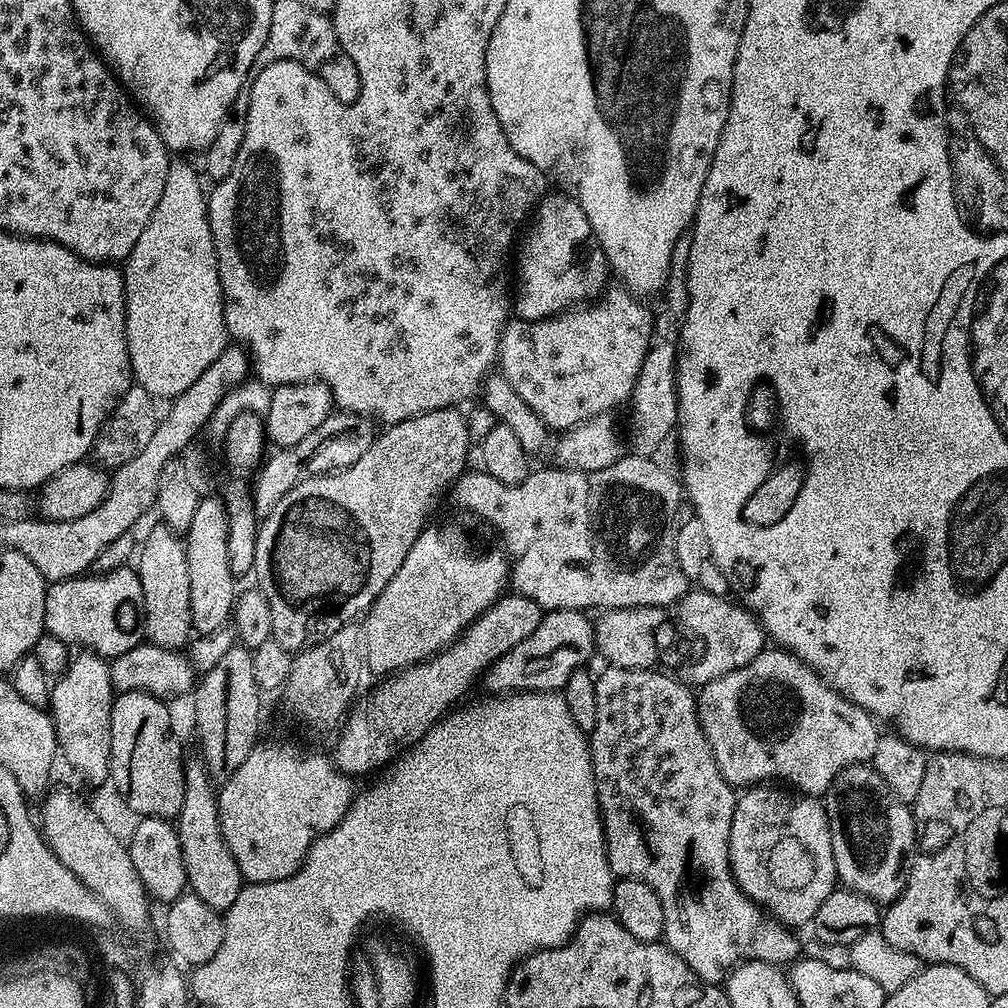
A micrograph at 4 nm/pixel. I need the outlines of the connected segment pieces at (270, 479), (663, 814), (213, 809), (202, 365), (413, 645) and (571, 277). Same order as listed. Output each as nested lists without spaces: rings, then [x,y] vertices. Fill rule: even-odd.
[[[336,410],[326,418],[326,422],[322,422],[322,426],[318,426],[318,430],[312,431],[311,434],[306,434],[306,438],[302,438],[302,442],[298,442],[289,448],[276,448],[273,451],[273,456],[270,457],[271,455],[269,455],[259,465],[258,471],[255,473],[255,476],[257,475],[256,481],[253,482],[252,488],[250,487],[252,507],[256,509],[257,517],[263,518],[268,516],[270,510],[274,510],[274,506],[278,506],[278,502],[282,502],[282,498],[286,498],[286,494],[305,475],[306,469],[304,467],[307,466],[308,460],[315,458],[316,451],[327,440],[336,440],[339,436],[346,435],[351,428],[356,428],[356,436],[358,439],[364,440],[363,442],[371,442],[378,435],[377,425],[369,417],[359,416],[356,412]]]
[[[606,667],[601,676],[595,677],[596,693],[598,694],[598,715],[594,717],[594,730],[590,734],[590,747],[592,749],[592,769],[596,779],[596,797],[600,803],[600,814],[604,822],[604,844],[608,847],[608,861],[612,867],[612,875],[616,878],[631,878],[646,882],[658,894],[662,902],[662,910],[666,914],[664,923],[663,943],[698,978],[705,984],[719,985],[727,977],[733,968],[746,960],[757,960],[777,966],[788,966],[801,959],[802,940],[795,936],[793,929],[787,924],[781,924],[775,916],[764,911],[760,905],[741,890],[732,873],[732,863],[728,857],[728,843],[730,842],[730,822],[734,818],[736,809],[737,793],[732,785],[722,778],[718,762],[710,750],[710,742],[700,725],[700,719],[696,713],[696,696],[693,689],[685,684],[683,679],[672,676],[663,676],[659,670],[630,669]]]
[[[189,759],[184,766],[184,805],[175,821],[176,833],[182,846],[182,862],[186,866],[188,888],[198,898],[213,909],[223,914],[238,898],[242,887],[242,877],[234,854],[226,846],[220,833],[220,815],[218,814],[217,789],[214,781],[204,769],[199,759]]]
[[[169,159],[162,198],[158,198],[158,206],[154,206],[154,214],[150,214],[150,222],[146,222],[146,230],[142,230],[138,242],[134,242],[134,250],[122,264],[124,333],[132,363],[132,379],[154,398],[165,402],[194,386],[202,370],[206,370],[206,366],[230,344],[224,321],[224,291],[218,278],[218,258],[208,221],[208,197],[200,182],[202,176],[194,172],[190,159]]]
[[[440,524],[437,528],[425,527],[414,546],[410,546],[410,554],[406,554],[394,578],[390,578],[382,594],[378,594],[378,598],[372,601],[371,608],[363,617],[362,651],[366,657],[367,671],[377,672],[377,677],[383,678],[409,668],[412,664],[421,664],[428,657],[449,648],[468,629],[469,624],[474,623],[505,595],[506,585],[510,580],[510,564],[497,552],[483,556],[482,553],[468,548],[468,536],[456,524]]]
[[[563,190],[549,191],[531,213],[527,228],[514,252],[514,276],[520,279],[520,285],[514,288],[514,312],[519,319],[545,320],[559,312],[595,301],[605,291],[608,276],[610,278],[608,259],[590,226],[590,218],[586,218],[582,206],[578,206],[573,196]]]

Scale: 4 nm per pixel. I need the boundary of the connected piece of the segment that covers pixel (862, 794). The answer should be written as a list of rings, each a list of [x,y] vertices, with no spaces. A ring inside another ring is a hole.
[[[868,762],[851,764],[838,773],[822,803],[828,812],[837,881],[881,906],[903,896],[906,880],[902,873],[918,840],[913,809],[894,795]]]

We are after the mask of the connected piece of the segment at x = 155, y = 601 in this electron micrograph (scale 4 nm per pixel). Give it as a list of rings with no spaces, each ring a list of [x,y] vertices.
[[[156,522],[144,536],[144,545],[140,548],[140,561],[135,561],[134,567],[142,582],[142,632],[147,643],[157,644],[163,648],[183,649],[194,632],[190,614],[190,574],[186,570],[183,539],[177,533],[171,532],[162,522]]]

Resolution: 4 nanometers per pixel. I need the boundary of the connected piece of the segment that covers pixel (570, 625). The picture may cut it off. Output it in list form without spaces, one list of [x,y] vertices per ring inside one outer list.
[[[580,610],[545,611],[540,617],[538,630],[530,634],[514,650],[498,658],[489,666],[482,677],[492,694],[511,694],[514,692],[556,692],[563,689],[570,674],[581,671],[584,664],[597,651],[593,621],[587,620]]]

